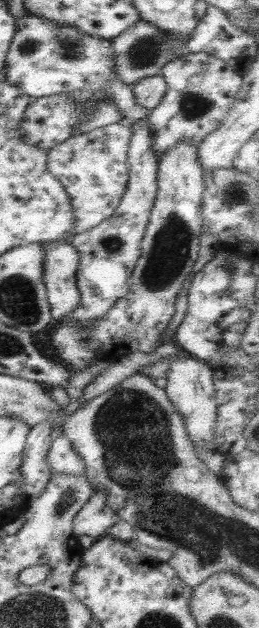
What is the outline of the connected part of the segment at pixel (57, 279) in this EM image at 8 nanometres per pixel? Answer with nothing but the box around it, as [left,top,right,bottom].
[43,241,80,321]

